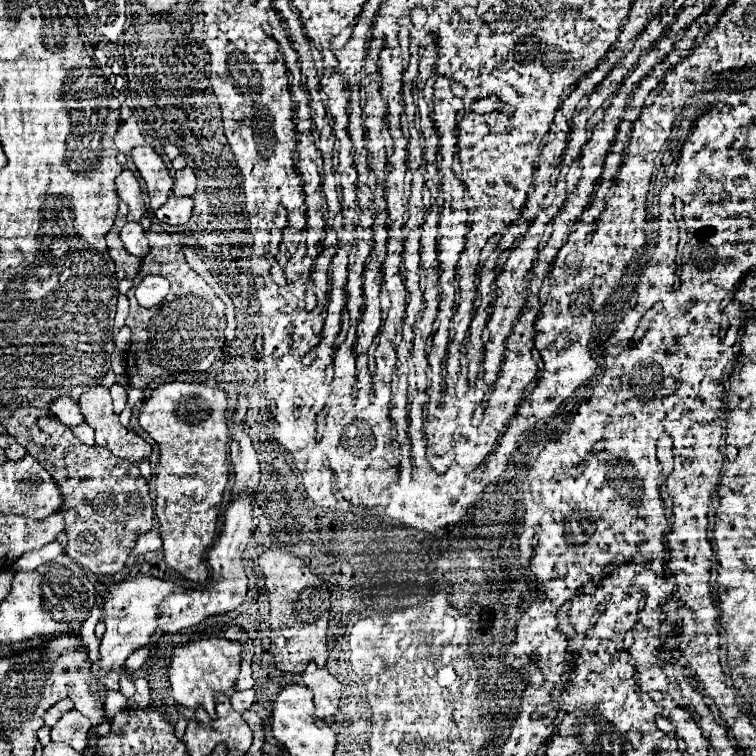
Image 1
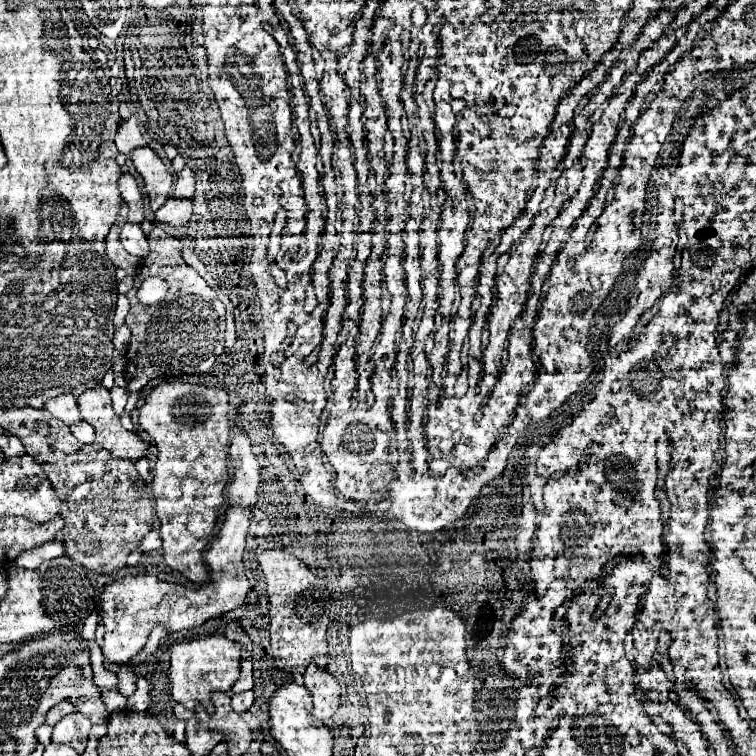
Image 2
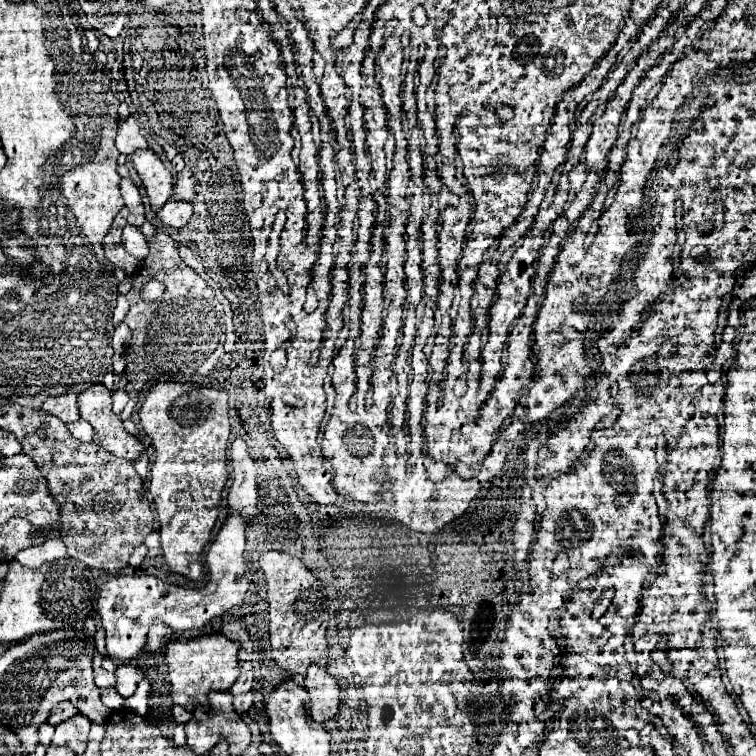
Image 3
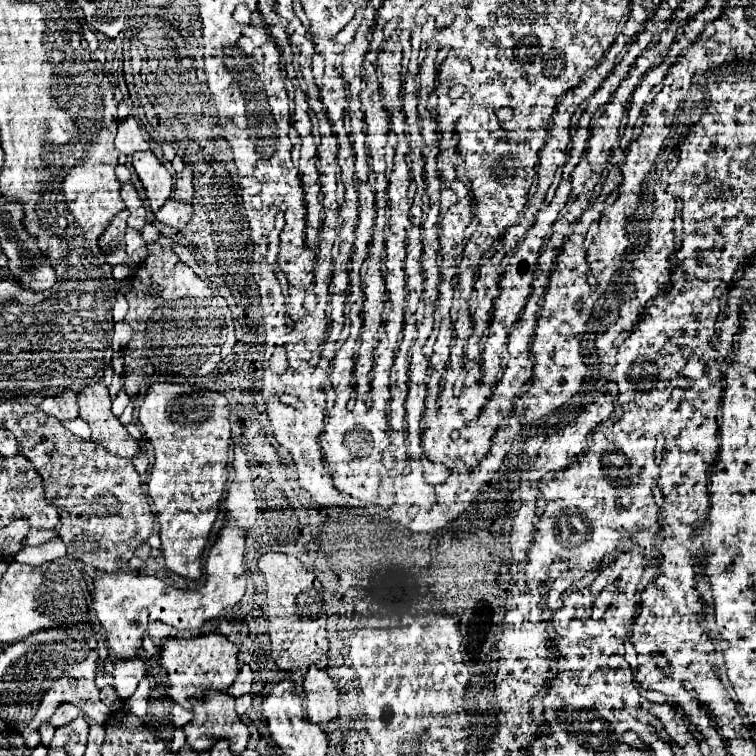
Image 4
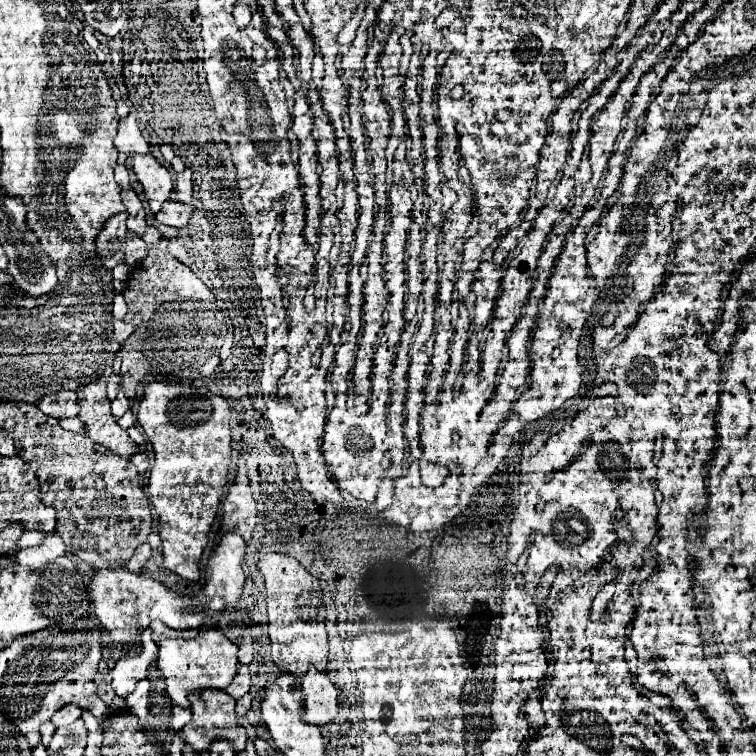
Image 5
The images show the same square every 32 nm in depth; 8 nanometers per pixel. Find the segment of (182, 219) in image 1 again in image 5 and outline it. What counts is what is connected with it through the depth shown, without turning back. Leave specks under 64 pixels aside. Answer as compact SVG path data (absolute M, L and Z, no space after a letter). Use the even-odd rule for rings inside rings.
M164 202L162 210L156 214L156 220L166 224L166 226L176 226L176 228L182 228L188 224L190 220L190 214L192 214L192 206L188 204L182 204L182 202Z

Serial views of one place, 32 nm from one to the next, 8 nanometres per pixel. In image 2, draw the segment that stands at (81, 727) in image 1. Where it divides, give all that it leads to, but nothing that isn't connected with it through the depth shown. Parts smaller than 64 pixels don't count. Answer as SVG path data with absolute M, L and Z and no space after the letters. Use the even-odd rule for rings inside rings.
M72 712L64 716L52 732L52 742L64 742L70 744L78 754L84 752L86 742L88 742L88 730L90 730L90 720L84 718L80 712Z

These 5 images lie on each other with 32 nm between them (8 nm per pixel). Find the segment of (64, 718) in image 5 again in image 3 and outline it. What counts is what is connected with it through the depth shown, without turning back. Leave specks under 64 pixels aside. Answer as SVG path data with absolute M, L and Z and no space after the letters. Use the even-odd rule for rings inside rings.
M58 704L58 706L50 712L50 716L48 716L48 724L56 726L56 724L60 724L62 720L66 720L66 718L70 718L70 716L74 716L74 714L78 714L78 710L76 710L72 704Z

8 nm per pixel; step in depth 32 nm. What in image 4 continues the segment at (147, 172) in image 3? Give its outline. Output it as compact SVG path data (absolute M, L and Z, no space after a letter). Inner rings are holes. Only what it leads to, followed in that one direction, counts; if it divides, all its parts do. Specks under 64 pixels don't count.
M150 150L136 152L132 156L132 166L146 188L146 196L150 200L152 212L158 212L160 206L172 194L172 174L164 168L164 164Z

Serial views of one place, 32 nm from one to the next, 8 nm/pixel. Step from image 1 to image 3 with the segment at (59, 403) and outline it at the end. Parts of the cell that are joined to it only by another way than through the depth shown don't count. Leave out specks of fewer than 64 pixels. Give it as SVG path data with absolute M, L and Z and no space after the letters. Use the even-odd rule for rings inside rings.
M68 392L56 398L46 398L46 402L42 404L42 410L60 418L64 424L68 422L76 422L80 418L78 414L78 406L76 406L76 394Z

